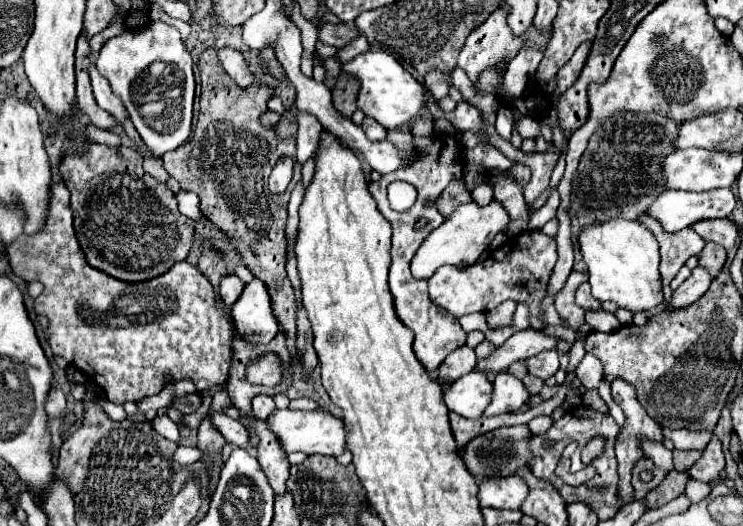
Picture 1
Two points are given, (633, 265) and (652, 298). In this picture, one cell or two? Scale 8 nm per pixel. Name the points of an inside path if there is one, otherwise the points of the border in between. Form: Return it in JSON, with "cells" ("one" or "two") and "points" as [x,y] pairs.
{"cells":"one","points":[[639,281]]}

